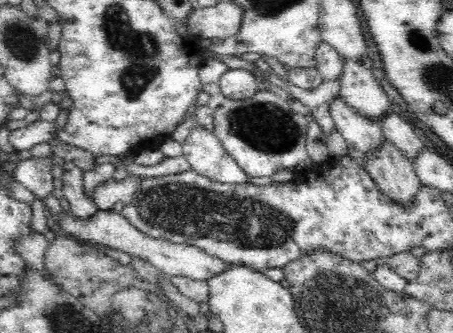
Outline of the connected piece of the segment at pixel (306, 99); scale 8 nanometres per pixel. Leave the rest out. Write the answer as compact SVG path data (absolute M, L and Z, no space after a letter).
M268 69L268 79L270 83L287 90L291 97L300 100L309 110L310 114L314 116L321 127L322 131L326 134L336 130L335 121L331 117L329 111L329 104L337 98L340 91L340 78L337 80L323 81L316 89L302 89L291 82L285 82L280 79L272 70Z

